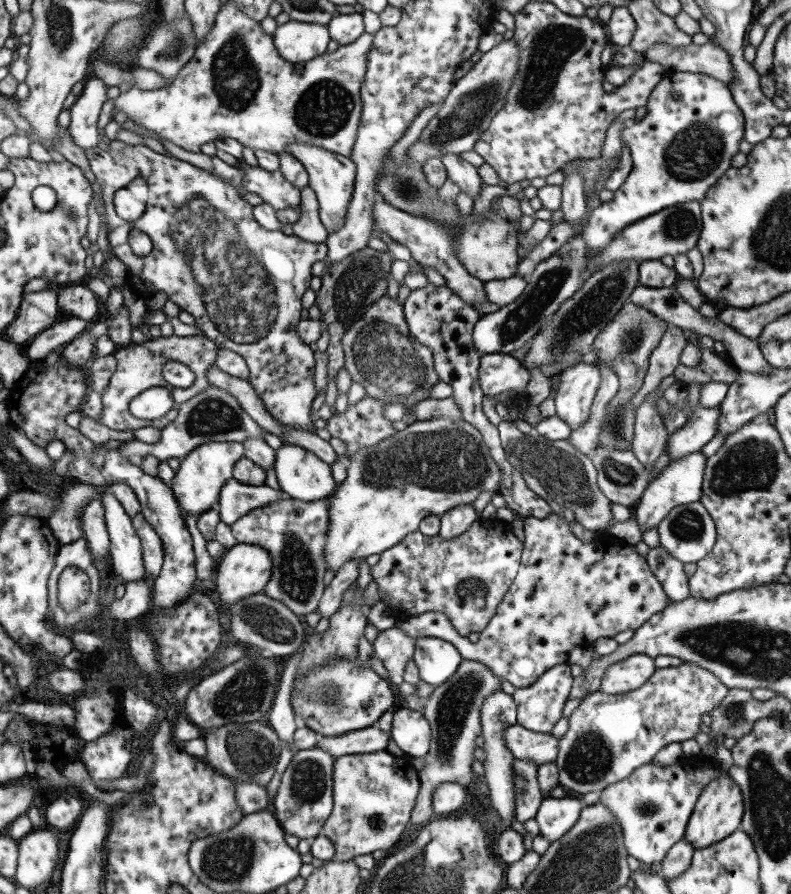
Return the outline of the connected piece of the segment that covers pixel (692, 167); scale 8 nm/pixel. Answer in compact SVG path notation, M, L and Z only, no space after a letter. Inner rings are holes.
M669 71L668 73L664 73L662 81L655 85L651 90L651 93L647 99L645 111L647 112L645 112L645 116L643 116L643 119L639 123L634 123L631 127L624 128L619 133L620 141L623 141L623 143L627 145L627 148L630 151L629 155L631 155L631 162L633 163L627 177L624 182L613 192L613 198L609 201L605 201L604 203L600 203L596 207L593 207L587 218L587 225L581 231L581 234L583 234L583 240L585 240L585 246L587 246L585 260L589 260L589 262L593 262L593 260L599 256L601 248L605 248L605 244L607 244L607 242L611 242L611 240L613 240L613 236L621 232L625 226L637 223L637 220L642 220L647 216L655 214L655 212L659 212L662 208L673 206L674 204L684 203L687 201L700 202L700 200L703 199L705 192L707 192L709 187L713 186L713 183L715 183L717 178L719 178L719 175L723 174L730 167L731 157L733 157L735 153L739 152L737 148L738 143L741 141L744 133L744 119L742 113L733 103L728 86L726 86L724 82L713 79L711 76L685 71ZM672 92L677 93L677 99L671 98L670 95Z

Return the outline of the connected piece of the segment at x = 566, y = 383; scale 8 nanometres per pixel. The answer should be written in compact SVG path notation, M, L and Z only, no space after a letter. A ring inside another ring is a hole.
M577 364L563 369L557 390L552 395L554 415L565 421L571 430L581 427L589 415L599 382L601 373L597 365Z

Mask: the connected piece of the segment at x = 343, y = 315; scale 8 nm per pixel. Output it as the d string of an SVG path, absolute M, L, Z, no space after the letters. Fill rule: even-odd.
M361 248L347 255L342 261L327 265L320 276L320 287L315 293L314 304L320 312L325 324L327 339L326 373L335 380L337 371L344 367L344 355L341 348L341 336L351 328L353 322L359 320L367 306L371 306L379 296L386 294L387 276L390 274L392 256L373 248Z

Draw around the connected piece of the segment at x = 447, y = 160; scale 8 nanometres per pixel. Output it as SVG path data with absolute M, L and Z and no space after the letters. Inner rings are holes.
M441 154L440 159L446 170L446 178L457 183L461 192L467 193L472 200L475 200L481 185L475 166L471 166L469 162L461 160L455 154Z

